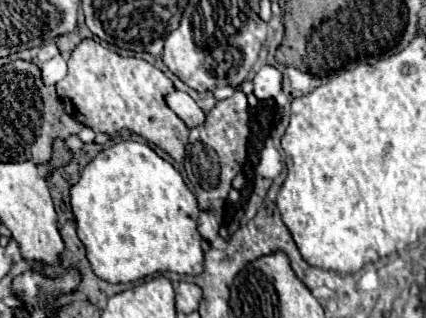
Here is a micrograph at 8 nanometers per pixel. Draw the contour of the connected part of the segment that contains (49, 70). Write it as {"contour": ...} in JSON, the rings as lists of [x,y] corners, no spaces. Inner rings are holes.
{"contour":[[[58,53],[54,59],[42,63],[40,69],[42,69],[42,79],[44,79],[44,83],[56,85],[56,83],[58,83],[60,79],[64,79],[64,75],[66,75],[66,61],[64,61],[64,57]]]}

